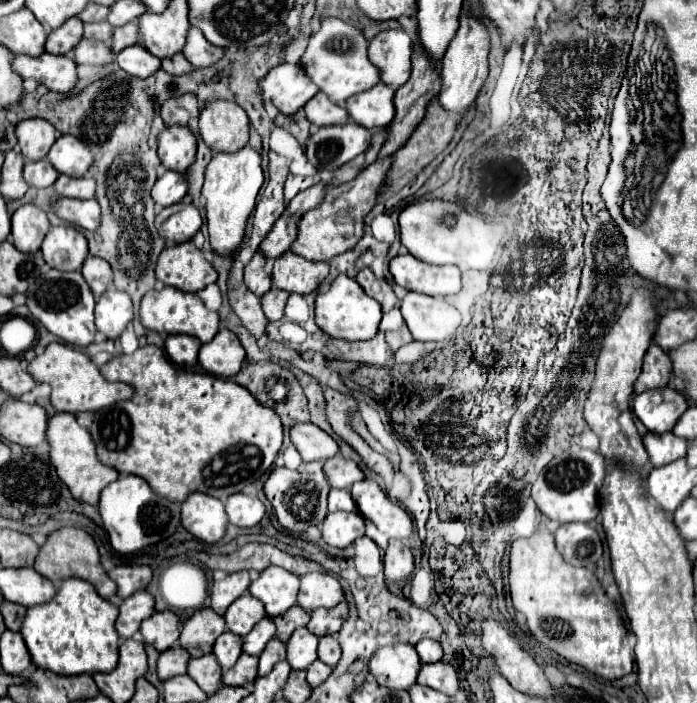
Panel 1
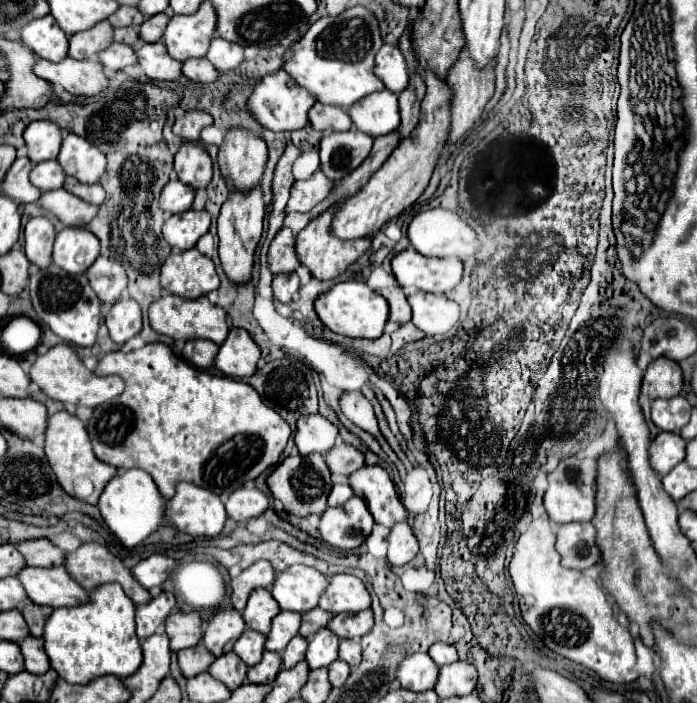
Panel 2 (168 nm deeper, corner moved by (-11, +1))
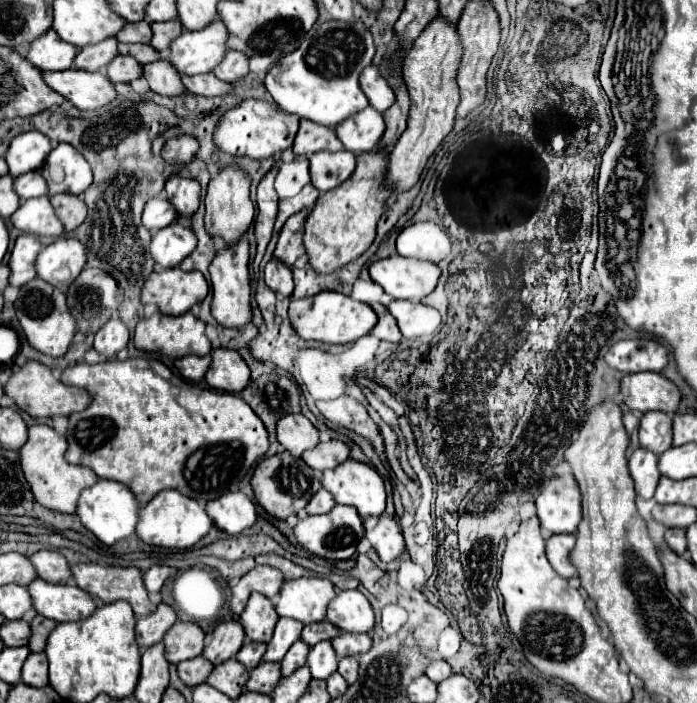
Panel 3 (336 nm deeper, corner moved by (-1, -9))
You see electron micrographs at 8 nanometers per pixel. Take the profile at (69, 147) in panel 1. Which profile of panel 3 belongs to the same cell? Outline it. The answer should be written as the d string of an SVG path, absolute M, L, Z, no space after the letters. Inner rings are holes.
M59 143L49 153L41 173L49 185L49 197L57 193L81 195L93 183L91 165L69 143Z

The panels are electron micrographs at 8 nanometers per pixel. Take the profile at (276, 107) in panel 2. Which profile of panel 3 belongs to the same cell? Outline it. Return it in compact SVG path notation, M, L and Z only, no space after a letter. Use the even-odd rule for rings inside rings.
M245 99L221 117L215 129L215 145L231 155L263 159L263 157L273 157L275 153L291 147L297 129L299 129L299 117L283 111L275 101Z

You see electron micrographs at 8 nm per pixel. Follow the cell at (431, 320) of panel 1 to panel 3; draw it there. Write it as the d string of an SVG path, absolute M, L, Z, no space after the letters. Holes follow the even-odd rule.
M391 301L387 305L389 313L397 319L397 325L405 339L417 339L427 335L437 335L441 331L441 315L437 309L413 303L413 301Z

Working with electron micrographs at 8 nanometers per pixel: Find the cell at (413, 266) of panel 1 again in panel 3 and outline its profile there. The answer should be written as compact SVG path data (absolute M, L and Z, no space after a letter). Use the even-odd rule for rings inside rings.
M393 255L375 261L369 267L369 275L393 299L421 301L423 297L435 291L441 277L441 269L429 261Z

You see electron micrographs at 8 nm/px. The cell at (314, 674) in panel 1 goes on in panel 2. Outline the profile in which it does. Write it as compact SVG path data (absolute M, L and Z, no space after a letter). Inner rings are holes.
M335 661L329 665L329 681L333 687L341 687L349 677L349 665L345 661Z

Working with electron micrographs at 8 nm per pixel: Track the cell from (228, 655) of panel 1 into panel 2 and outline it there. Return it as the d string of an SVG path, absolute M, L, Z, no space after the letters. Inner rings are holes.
M245 629L239 641L235 643L233 651L247 663L247 665L257 665L261 661L261 655L265 651L265 641L267 637L263 633L255 633L253 629Z

